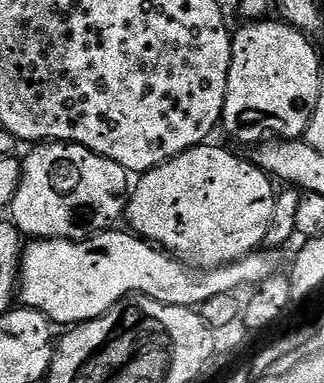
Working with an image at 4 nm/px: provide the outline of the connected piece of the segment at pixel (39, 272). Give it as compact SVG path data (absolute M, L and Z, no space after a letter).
M114 227L106 232L97 233L87 241L51 241L33 239L24 246L21 254L21 276L19 278L19 301L24 308L39 311L54 326L76 327L84 321L101 317L111 307L115 307L130 295L150 297L164 305L184 305L199 307L207 299L224 293L236 294L244 285L256 287L268 277L278 272L277 261L269 251L250 253L241 261L229 265L218 265L215 269L190 267L186 262L162 251L158 246L134 235L132 232L120 233Z

